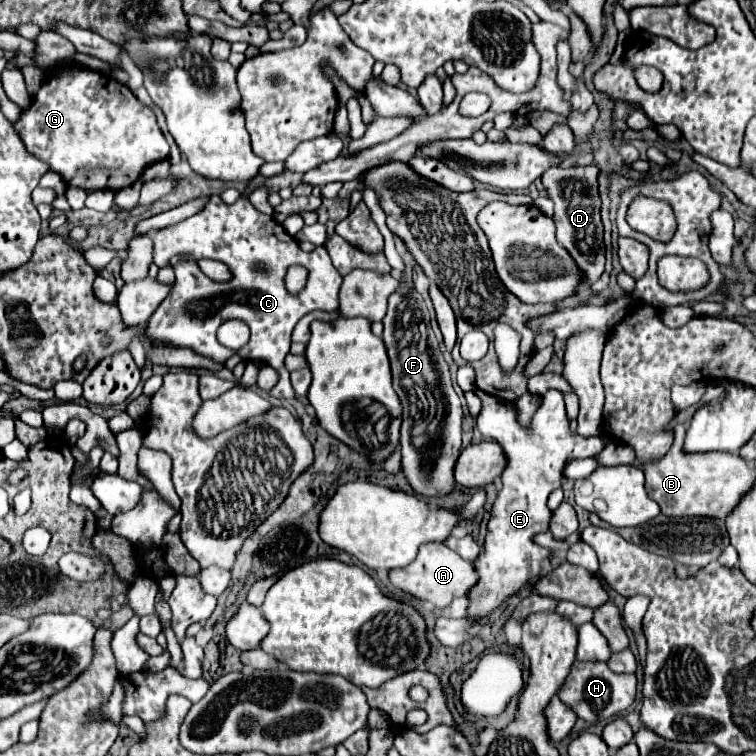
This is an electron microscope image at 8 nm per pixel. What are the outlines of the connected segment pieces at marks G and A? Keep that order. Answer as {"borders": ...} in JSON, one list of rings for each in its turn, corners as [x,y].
{"borders":[[[[60,67],[58,71],[50,73],[30,107],[20,113],[20,119],[14,127],[18,129],[26,149],[50,163],[50,169],[62,175],[70,187],[122,189],[140,179],[148,165],[168,157],[168,143],[158,129],[154,111],[142,105],[134,93],[116,79],[80,67]]],[[[430,541],[424,543],[418,551],[418,557],[400,569],[392,569],[388,573],[388,579],[394,587],[414,595],[416,599],[428,601],[438,609],[444,609],[450,605],[450,601],[454,599],[454,595],[462,597],[468,593],[468,589],[478,581],[478,575],[474,571],[474,565],[466,559],[462,559],[458,553],[454,553],[452,549],[448,549],[444,543],[438,541]]]]}

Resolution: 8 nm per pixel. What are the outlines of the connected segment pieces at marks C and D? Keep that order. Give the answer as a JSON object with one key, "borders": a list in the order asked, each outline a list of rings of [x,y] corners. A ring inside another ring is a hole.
{"borders":[[[[212,195],[200,213],[176,223],[174,227],[162,227],[162,231],[154,231],[150,237],[154,241],[154,261],[164,263],[174,255],[180,257],[174,267],[180,269],[180,289],[174,289],[148,319],[144,329],[148,345],[192,349],[214,363],[226,363],[226,359],[232,357],[232,349],[222,347],[216,341],[216,331],[224,321],[240,319],[250,327],[250,341],[244,345],[244,359],[272,365],[280,379],[270,395],[292,399],[294,389],[290,385],[288,369],[284,367],[284,357],[290,351],[294,325],[316,309],[338,311],[342,275],[338,275],[326,249],[316,247],[312,253],[306,253],[272,215],[260,213],[248,199],[240,197],[234,205],[224,205],[218,195]],[[196,259],[216,259],[226,263],[234,275],[232,281],[216,283],[204,277]],[[256,261],[266,265],[266,273],[254,271]],[[292,265],[300,265],[308,271],[306,285],[300,293],[290,293],[284,283],[286,271]]],[[[576,165],[576,167],[550,167],[542,175],[542,185],[548,197],[554,201],[554,223],[556,237],[562,247],[570,251],[578,267],[586,275],[586,283],[594,283],[604,271],[604,227],[600,219],[600,193],[598,193],[598,175],[600,169],[596,165]]]]}

